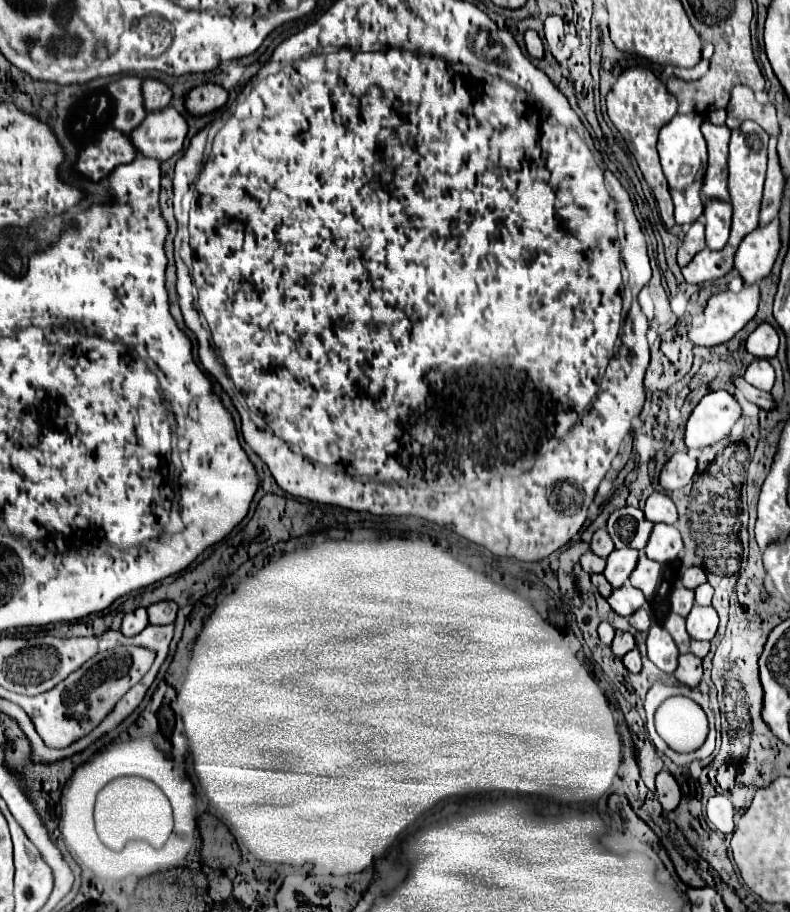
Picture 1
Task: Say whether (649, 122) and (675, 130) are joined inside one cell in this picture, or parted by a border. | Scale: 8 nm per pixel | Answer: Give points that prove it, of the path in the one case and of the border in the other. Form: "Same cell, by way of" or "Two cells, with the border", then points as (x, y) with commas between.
Two cells, with the border (673, 210), (669, 185), (659, 160), (657, 142), (662, 127), (667, 125), (677, 114)

